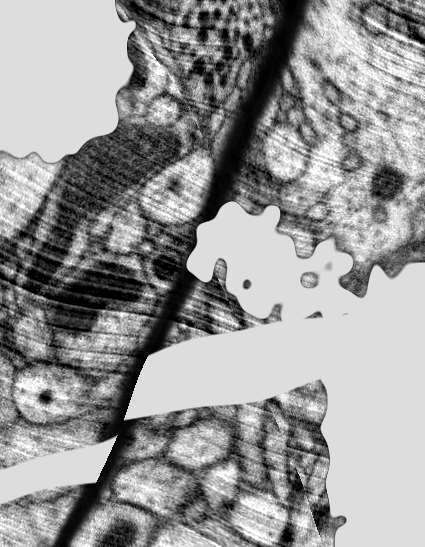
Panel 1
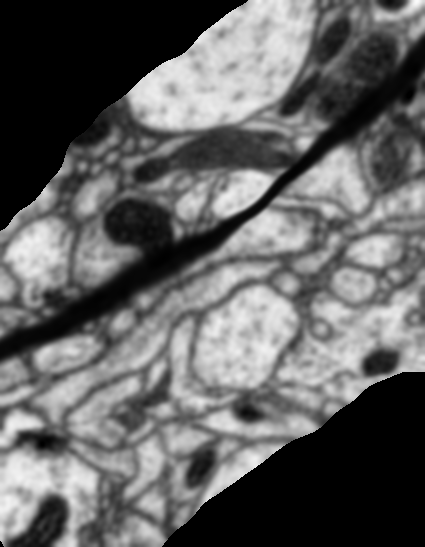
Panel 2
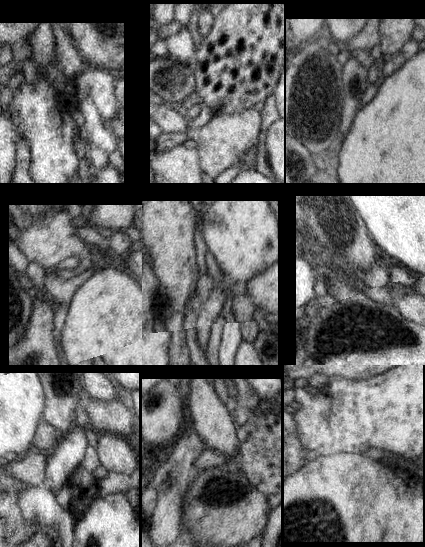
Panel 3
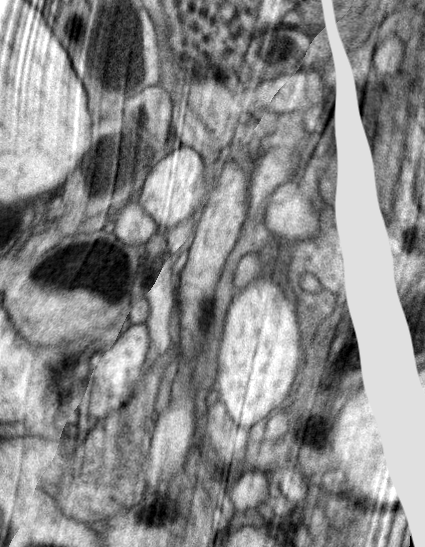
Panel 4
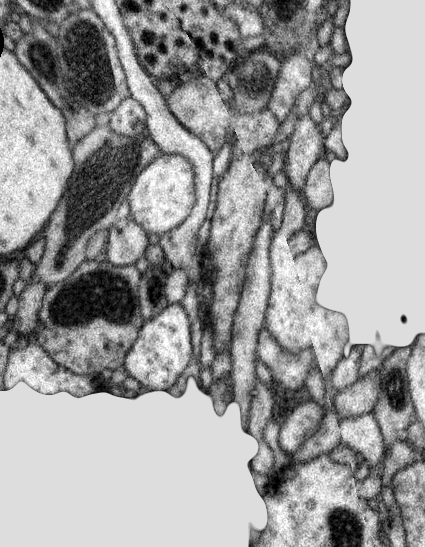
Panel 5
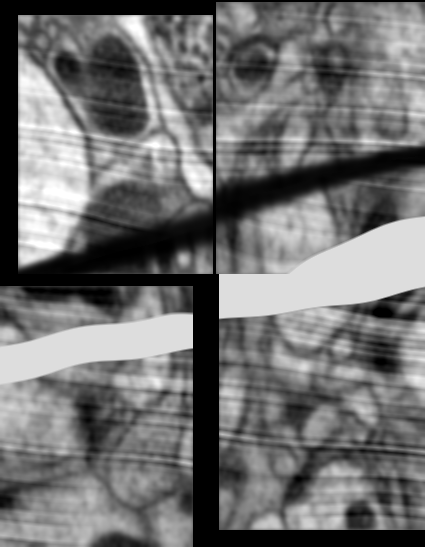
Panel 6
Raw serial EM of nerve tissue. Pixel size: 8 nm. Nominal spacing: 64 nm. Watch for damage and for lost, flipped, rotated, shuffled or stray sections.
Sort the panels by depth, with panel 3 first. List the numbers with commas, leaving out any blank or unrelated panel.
3, 4, 6, 5, 2, 1

